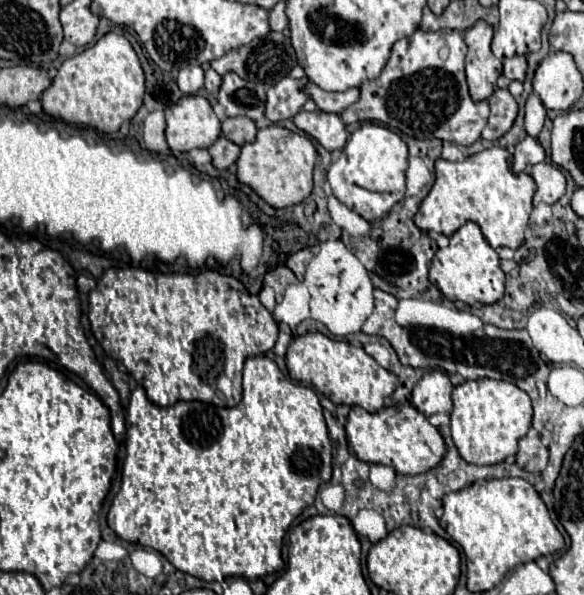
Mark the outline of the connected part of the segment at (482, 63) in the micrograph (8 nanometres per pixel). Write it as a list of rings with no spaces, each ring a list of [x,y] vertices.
[[[478,20],[472,28],[464,30],[464,42],[468,46],[466,54],[466,78],[470,86],[470,96],[474,102],[486,100],[502,72],[502,62],[492,54],[492,26]]]

